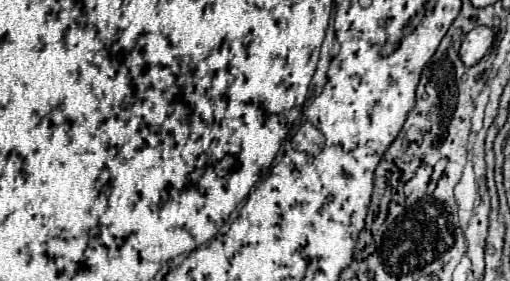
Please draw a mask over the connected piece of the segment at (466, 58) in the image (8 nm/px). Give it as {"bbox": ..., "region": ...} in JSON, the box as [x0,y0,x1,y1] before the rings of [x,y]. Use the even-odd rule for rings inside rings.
{"bbox":[460,26,494,66],"region":[[[476,26],[472,28],[460,46],[460,58],[466,66],[474,66],[474,62],[482,60],[494,40],[494,32],[488,26]]]}

